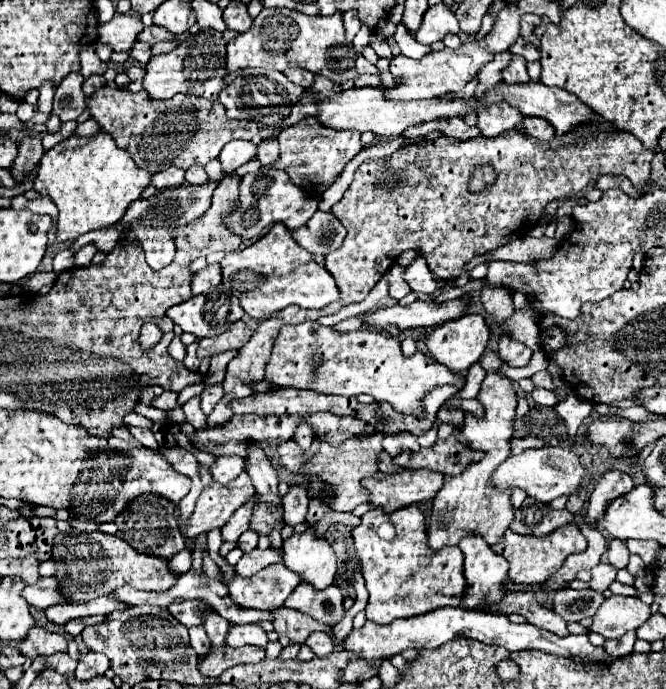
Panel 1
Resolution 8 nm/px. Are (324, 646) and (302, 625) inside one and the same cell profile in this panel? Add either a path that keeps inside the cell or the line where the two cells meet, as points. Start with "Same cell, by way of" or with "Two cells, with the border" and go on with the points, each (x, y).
Two cells, with the border (304, 644), (304, 641), (306, 641), (306, 639), (314, 631), (322, 630), (332, 634)

